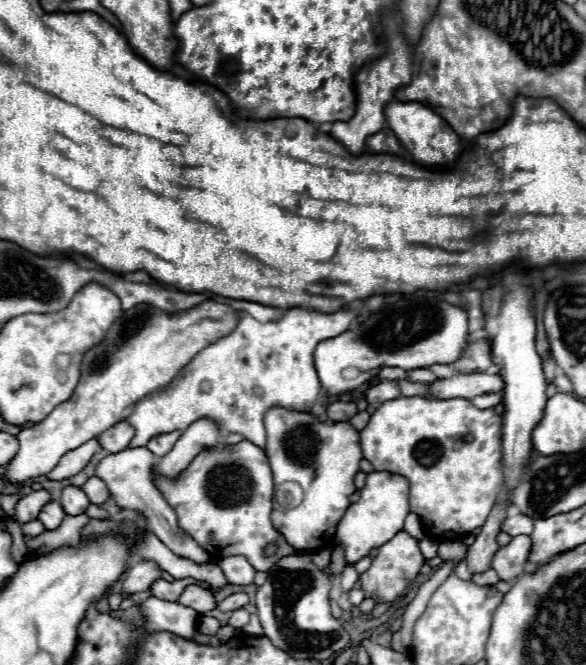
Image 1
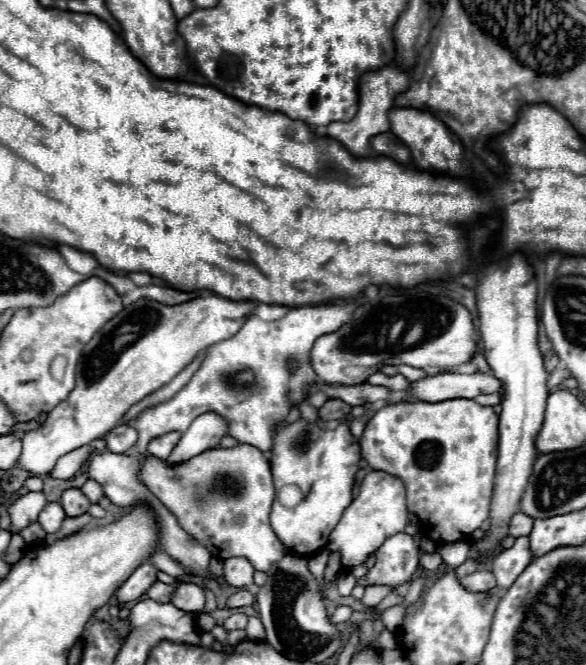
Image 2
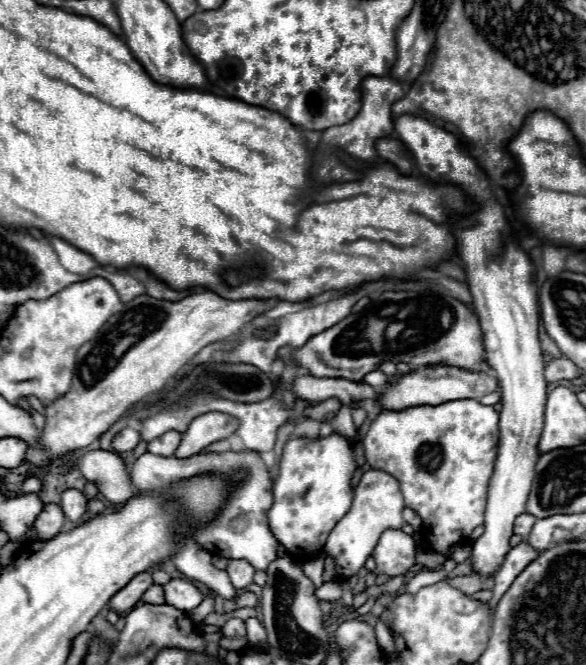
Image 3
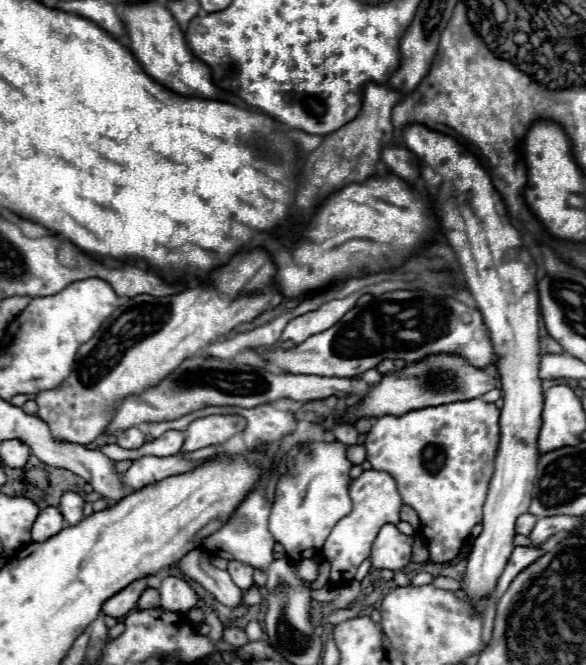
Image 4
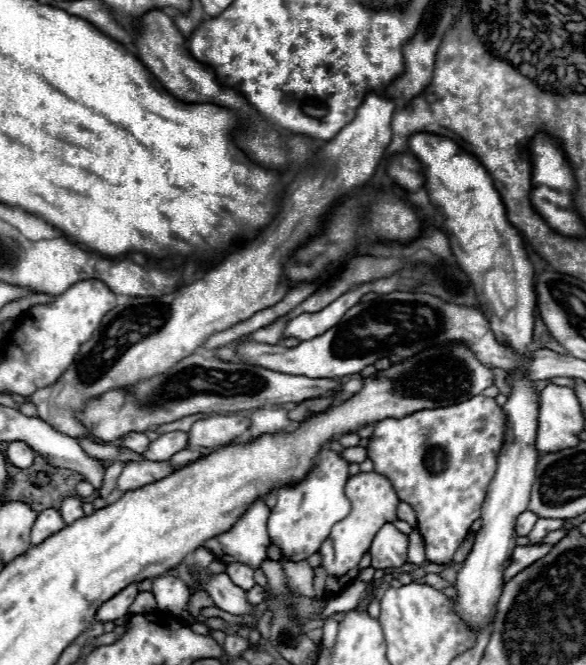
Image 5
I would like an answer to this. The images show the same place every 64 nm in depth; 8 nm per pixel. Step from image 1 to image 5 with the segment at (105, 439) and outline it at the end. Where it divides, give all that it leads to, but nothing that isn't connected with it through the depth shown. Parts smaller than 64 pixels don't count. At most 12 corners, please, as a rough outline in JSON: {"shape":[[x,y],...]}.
{"shape":[[130,432],[122,438],[122,448],[142,454],[150,440],[142,432]]}

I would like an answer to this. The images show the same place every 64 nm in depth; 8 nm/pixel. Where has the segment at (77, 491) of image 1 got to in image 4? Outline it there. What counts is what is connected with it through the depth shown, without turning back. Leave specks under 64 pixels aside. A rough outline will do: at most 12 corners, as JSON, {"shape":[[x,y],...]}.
{"shape":[[66,492],[60,500],[62,516],[70,526],[84,516],[84,498]]}

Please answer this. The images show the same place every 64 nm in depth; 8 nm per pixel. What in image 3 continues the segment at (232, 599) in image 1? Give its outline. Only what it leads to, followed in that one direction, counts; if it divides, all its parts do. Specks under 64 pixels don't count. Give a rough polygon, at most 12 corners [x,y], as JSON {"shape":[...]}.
{"shape":[[242,592],[234,598],[236,606],[252,608],[258,604],[258,596]]}

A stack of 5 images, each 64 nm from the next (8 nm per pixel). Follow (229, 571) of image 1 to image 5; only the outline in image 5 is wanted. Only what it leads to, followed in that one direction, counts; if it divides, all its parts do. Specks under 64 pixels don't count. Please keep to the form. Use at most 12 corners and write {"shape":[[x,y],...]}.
{"shape":[[232,562],[226,566],[230,580],[250,590],[254,568]]}

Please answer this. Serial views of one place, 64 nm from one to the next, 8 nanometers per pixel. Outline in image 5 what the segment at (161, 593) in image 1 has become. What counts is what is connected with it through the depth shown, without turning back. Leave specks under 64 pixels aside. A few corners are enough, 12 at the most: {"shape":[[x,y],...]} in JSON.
{"shape":[[140,592],[130,606],[130,614],[156,610],[152,592]]}

